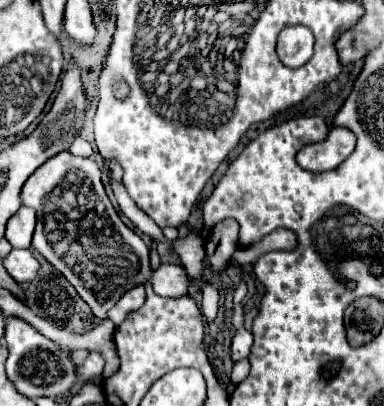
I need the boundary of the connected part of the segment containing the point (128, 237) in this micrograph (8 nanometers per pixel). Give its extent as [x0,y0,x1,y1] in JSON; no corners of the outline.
[22,152,188,320]

